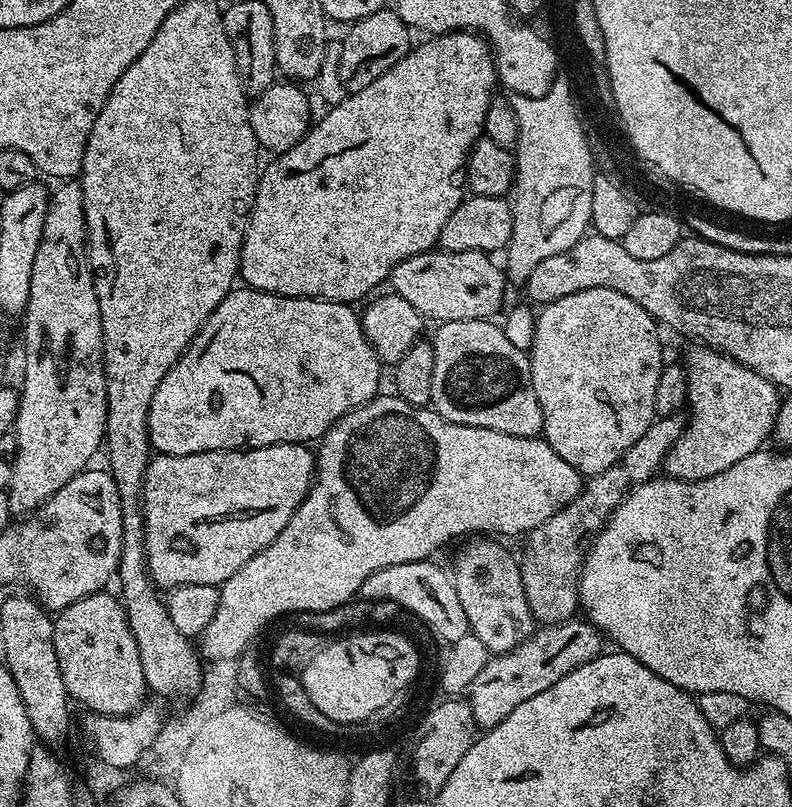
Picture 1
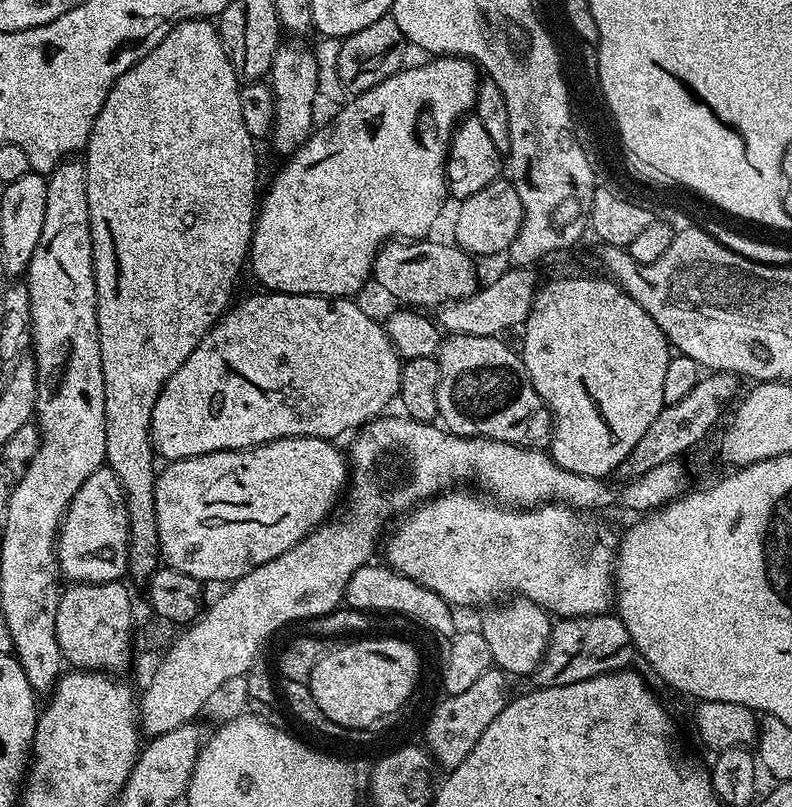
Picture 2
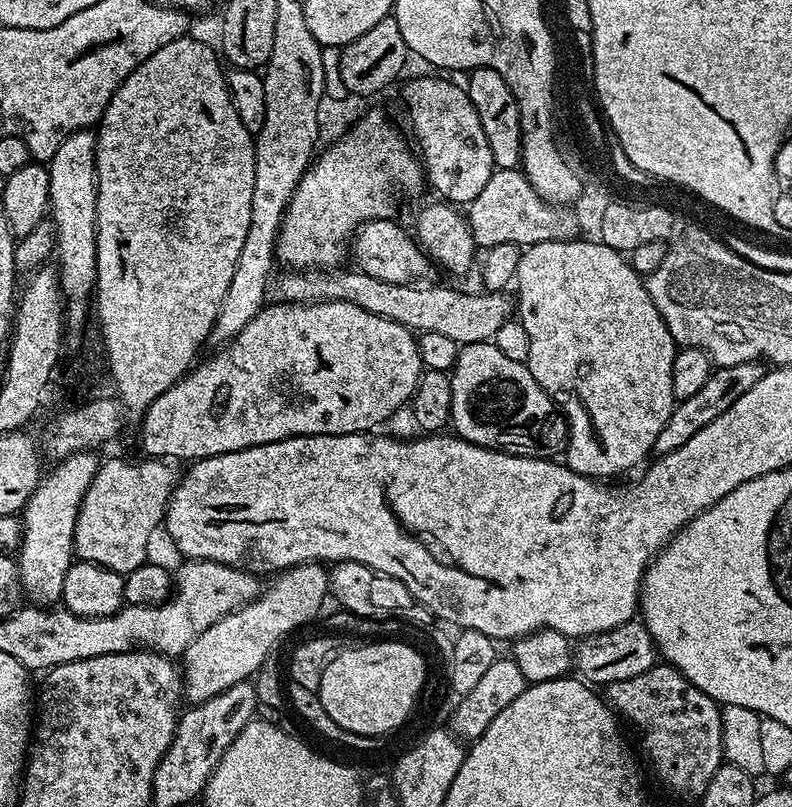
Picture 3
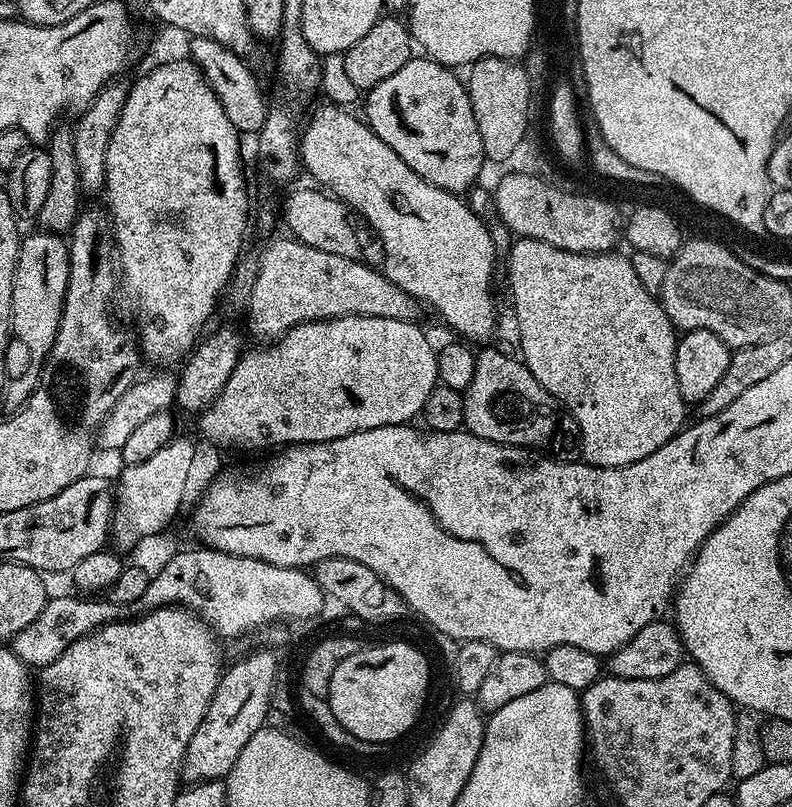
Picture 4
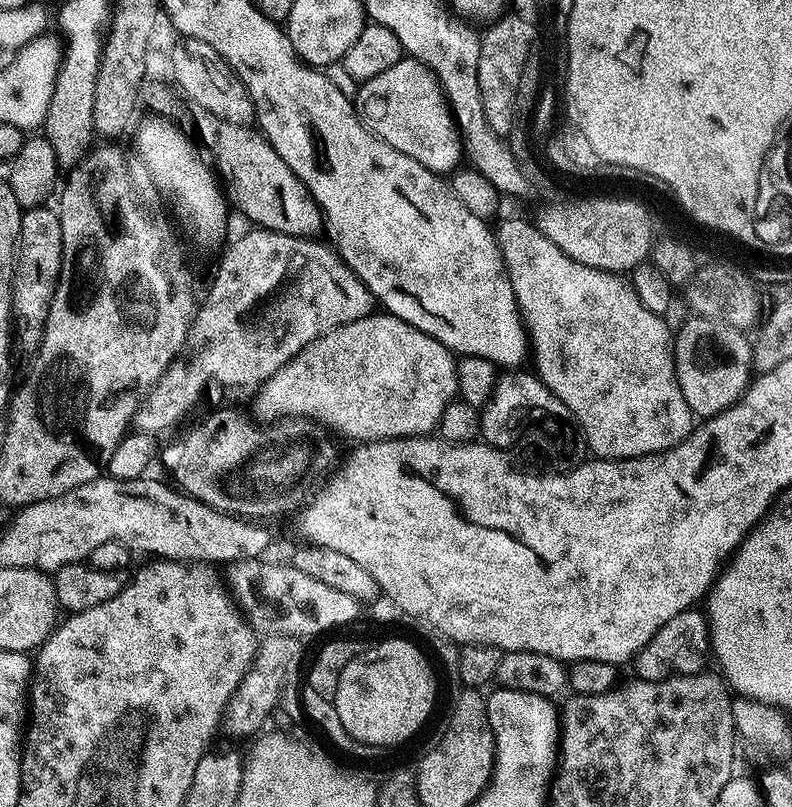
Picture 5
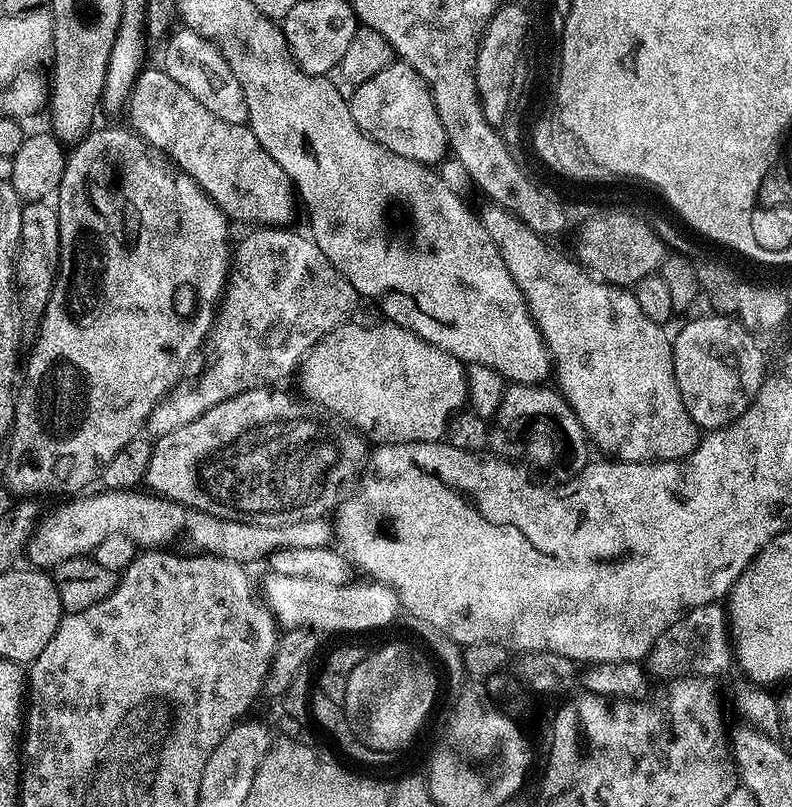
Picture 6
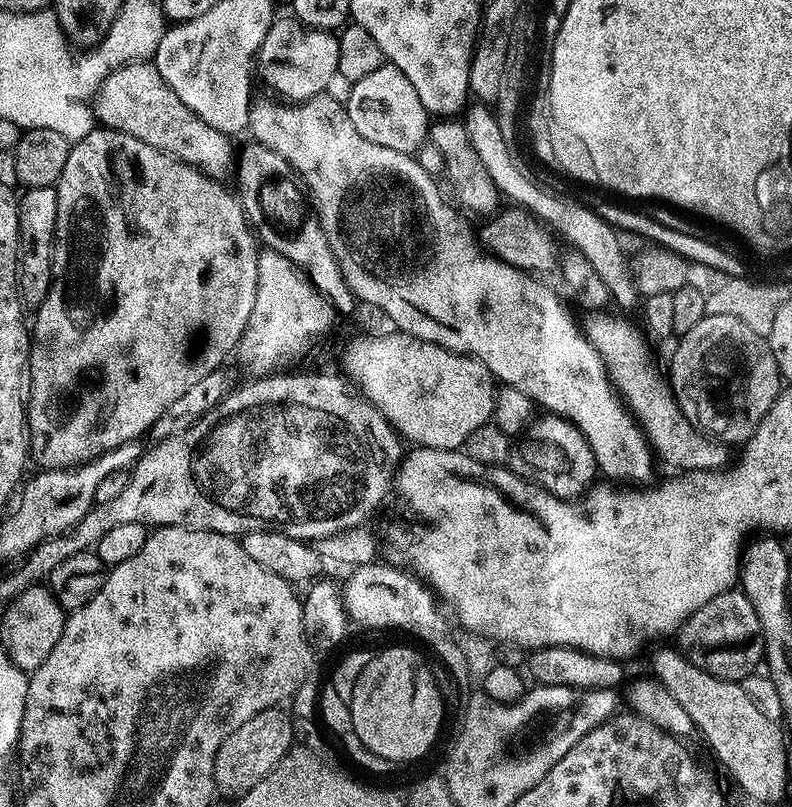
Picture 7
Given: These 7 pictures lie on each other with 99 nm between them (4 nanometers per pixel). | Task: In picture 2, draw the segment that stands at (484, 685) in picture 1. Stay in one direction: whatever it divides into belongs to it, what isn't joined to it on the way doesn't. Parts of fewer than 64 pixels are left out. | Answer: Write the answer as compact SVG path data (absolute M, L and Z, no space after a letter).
M615 614L560 618L552 625L548 650L530 680L536 688L566 686L570 682L582 682L586 678L627 669L631 665L628 663L637 659L637 656L630 630L626 630L626 626Z

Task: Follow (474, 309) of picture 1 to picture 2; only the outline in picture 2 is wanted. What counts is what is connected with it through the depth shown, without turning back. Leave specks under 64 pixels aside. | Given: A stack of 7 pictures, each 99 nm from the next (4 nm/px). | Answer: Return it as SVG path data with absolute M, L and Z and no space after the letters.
M432 238L415 242L389 242L380 249L372 267L372 276L401 305L416 310L439 309L450 300L461 300L476 293L476 264L469 253L455 243L435 244Z

